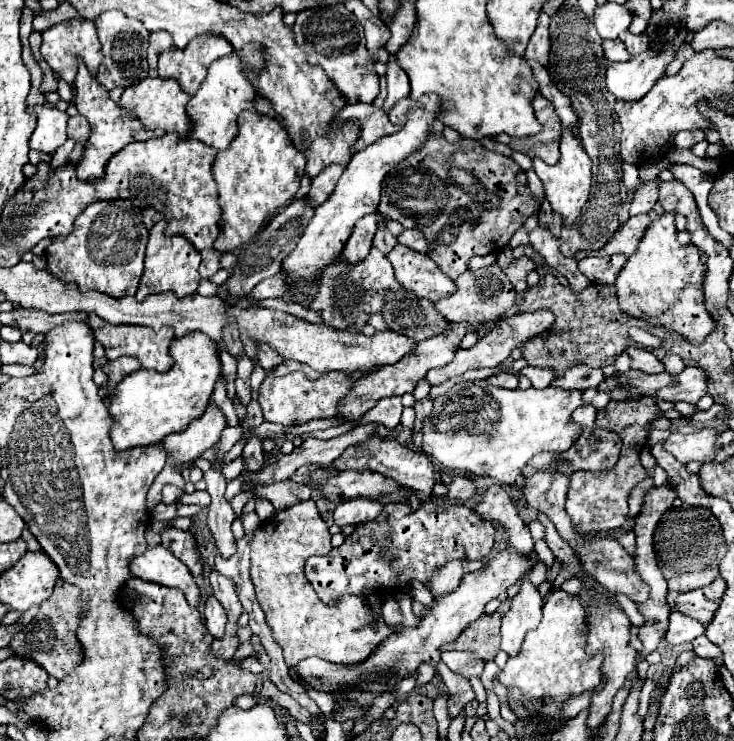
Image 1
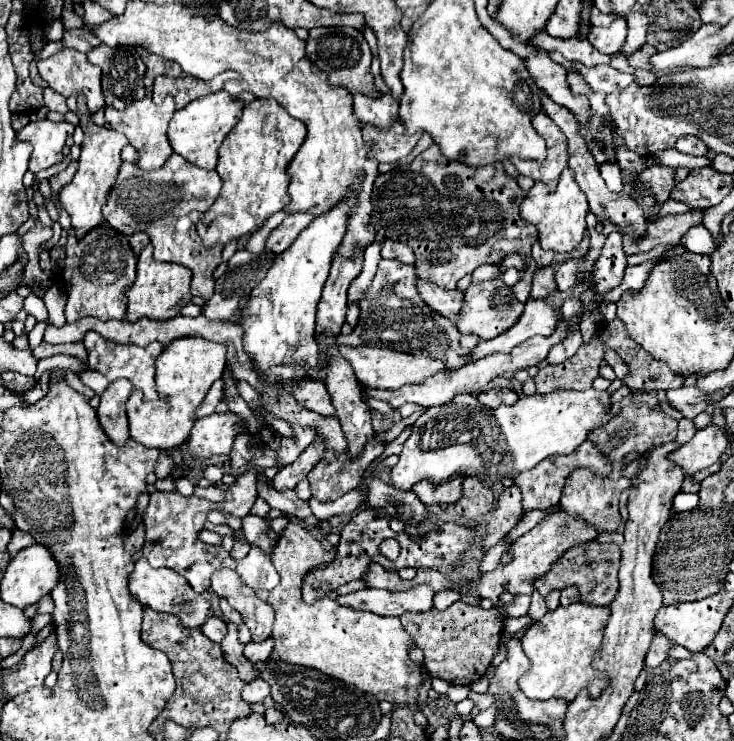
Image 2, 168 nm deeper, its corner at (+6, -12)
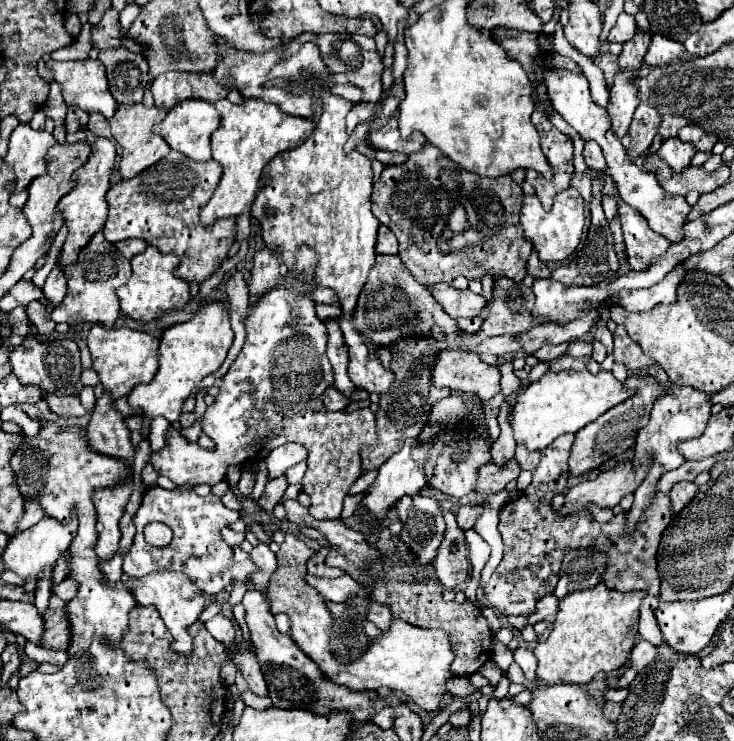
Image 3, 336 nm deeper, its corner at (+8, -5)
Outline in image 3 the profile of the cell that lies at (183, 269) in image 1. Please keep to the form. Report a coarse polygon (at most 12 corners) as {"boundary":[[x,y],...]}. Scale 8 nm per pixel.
{"boundary":[[157,247],[131,259],[117,289],[121,313],[151,323],[183,309],[189,285],[179,259]]}

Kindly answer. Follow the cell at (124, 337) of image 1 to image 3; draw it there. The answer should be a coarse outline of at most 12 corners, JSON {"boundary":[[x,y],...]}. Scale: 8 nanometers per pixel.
{"boundary":[[93,325],[87,345],[119,399],[157,373],[159,339]]}

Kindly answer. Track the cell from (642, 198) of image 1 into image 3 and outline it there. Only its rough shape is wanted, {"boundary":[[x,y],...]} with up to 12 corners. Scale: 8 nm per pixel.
{"boundary":[[679,137],[665,139],[657,151],[675,173],[681,173],[697,153]]}

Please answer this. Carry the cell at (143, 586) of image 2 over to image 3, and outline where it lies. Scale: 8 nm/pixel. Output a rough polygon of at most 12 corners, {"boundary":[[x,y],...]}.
{"boundary":[[151,573],[133,589],[157,607],[173,635],[171,651],[189,657],[187,629],[205,609],[201,591],[175,573]]}

